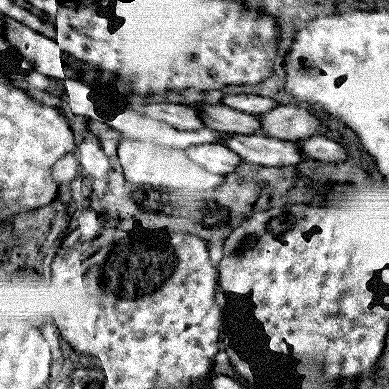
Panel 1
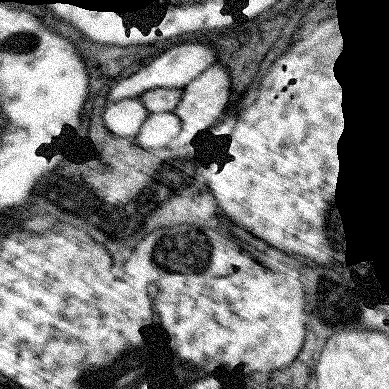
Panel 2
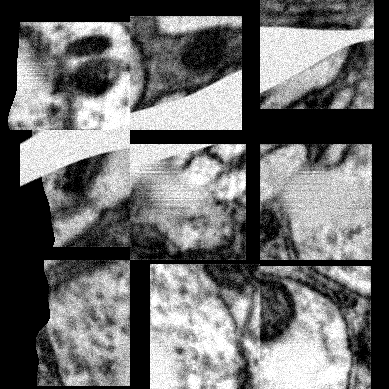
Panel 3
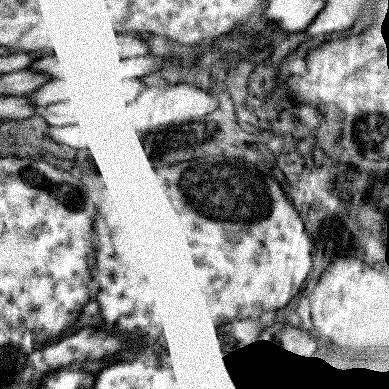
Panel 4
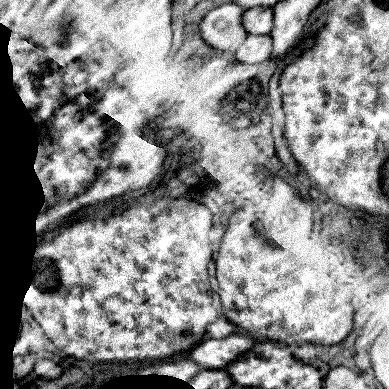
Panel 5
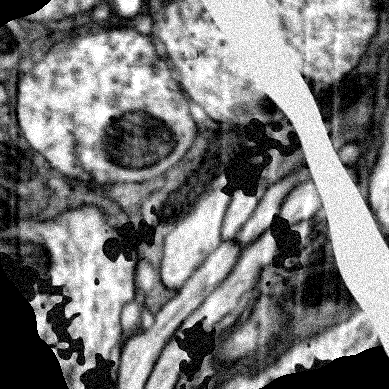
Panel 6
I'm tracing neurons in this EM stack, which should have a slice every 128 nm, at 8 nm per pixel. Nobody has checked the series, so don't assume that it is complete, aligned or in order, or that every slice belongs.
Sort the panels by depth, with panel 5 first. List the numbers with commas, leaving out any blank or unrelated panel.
5, 2, 3, 6, 1, 4

